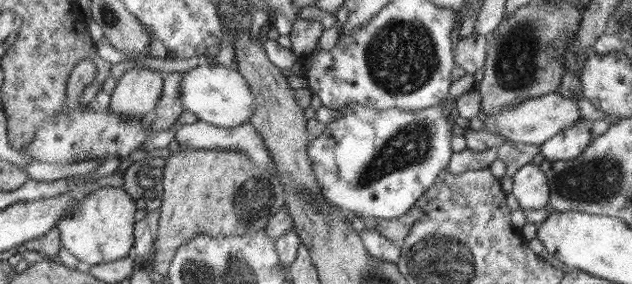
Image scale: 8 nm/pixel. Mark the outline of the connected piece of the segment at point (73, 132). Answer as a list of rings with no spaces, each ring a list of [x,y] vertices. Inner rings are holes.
[[[81,60],[71,71],[67,87],[67,99],[57,117],[45,117],[45,121],[37,123],[35,139],[24,150],[28,158],[34,158],[47,163],[72,163],[83,160],[110,157],[129,157],[131,151],[140,148],[141,143],[149,139],[149,124],[143,123],[137,117],[119,117],[108,108],[102,110],[87,109],[79,103],[79,97],[87,85],[97,78],[97,65],[93,60]]]

